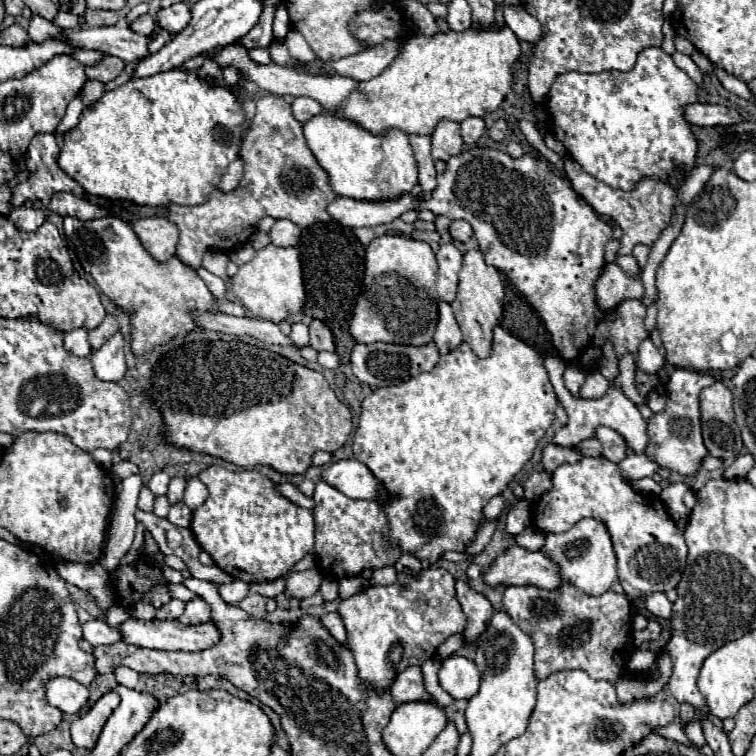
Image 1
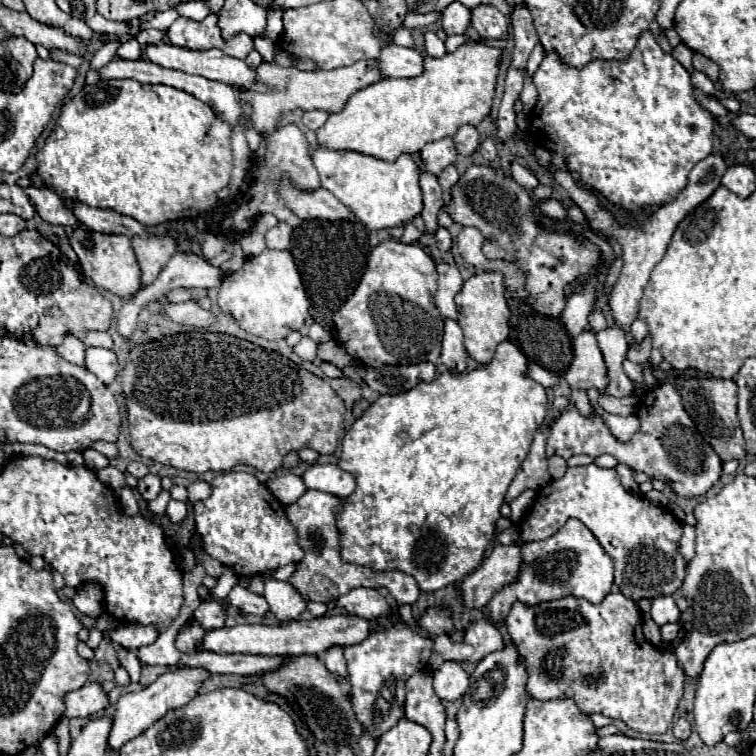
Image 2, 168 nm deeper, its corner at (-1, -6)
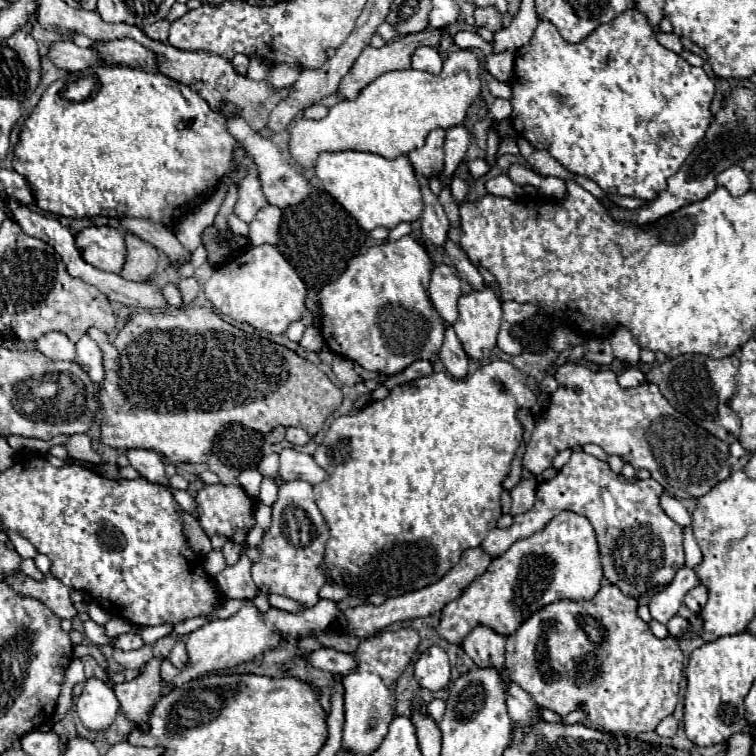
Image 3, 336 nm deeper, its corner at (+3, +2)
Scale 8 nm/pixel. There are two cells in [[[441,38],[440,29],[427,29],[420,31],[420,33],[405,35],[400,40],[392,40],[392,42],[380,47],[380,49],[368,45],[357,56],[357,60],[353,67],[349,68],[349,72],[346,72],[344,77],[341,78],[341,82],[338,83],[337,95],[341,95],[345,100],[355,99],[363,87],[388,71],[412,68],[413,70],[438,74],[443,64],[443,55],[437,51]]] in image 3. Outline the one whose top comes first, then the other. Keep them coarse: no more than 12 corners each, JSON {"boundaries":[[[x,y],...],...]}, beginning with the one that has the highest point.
{"boundaries":[[[440,29],[365,47],[338,83],[337,95],[355,99],[388,71],[410,69],[419,45],[437,48]],[[427,45],[410,55],[411,68],[438,74],[443,55]]]}

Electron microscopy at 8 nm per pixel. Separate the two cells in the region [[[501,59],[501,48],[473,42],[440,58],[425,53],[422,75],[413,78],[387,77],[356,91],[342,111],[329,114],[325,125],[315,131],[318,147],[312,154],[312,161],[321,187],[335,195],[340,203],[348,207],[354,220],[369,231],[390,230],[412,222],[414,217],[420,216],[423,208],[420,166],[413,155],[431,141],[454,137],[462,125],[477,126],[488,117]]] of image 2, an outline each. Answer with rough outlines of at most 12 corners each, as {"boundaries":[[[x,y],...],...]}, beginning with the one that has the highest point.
{"boundaries":[[[501,48],[425,53],[356,91],[318,147],[394,162],[477,126]],[[317,147],[321,187],[367,230],[420,216],[420,166]]]}

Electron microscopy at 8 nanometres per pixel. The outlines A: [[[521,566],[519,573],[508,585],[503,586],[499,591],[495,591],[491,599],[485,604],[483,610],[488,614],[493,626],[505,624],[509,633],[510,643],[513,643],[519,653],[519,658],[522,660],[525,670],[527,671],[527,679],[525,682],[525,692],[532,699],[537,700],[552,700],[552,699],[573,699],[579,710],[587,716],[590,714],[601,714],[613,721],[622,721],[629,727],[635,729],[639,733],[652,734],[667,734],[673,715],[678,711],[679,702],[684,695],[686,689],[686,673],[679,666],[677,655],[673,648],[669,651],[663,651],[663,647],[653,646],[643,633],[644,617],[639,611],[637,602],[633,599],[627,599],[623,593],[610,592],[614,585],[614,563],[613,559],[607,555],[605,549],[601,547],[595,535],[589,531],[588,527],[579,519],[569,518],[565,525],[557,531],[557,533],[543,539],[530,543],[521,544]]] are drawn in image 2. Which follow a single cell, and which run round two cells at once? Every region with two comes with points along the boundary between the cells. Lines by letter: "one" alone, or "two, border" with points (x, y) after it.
A: two, border (609, 591), (597, 603), (572, 595), (534, 605), (517, 601), (509, 609), (505, 623)

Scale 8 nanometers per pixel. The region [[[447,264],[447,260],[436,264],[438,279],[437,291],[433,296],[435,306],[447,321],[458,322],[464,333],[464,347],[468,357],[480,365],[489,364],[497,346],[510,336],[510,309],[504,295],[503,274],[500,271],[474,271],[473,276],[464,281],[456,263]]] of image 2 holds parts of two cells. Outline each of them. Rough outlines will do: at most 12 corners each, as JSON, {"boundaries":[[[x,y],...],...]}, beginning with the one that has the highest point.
{"boundaries":[[[455,262],[436,264],[433,300],[447,321],[458,319],[454,298],[464,280]],[[474,271],[454,300],[468,357],[510,336],[500,271]]]}

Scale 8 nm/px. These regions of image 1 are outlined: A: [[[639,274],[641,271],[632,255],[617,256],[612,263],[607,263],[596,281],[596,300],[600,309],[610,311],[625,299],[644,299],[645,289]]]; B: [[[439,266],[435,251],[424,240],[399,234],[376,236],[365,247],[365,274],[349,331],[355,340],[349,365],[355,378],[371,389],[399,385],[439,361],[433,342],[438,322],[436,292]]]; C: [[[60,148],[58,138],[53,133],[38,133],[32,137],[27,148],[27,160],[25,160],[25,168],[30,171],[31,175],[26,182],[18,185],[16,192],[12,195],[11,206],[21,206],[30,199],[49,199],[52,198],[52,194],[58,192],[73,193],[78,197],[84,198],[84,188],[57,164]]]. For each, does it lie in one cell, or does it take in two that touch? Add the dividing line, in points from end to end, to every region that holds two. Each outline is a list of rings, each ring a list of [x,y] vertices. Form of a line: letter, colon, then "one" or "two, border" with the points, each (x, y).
A: two, border (613, 262), (627, 274), (638, 277)
B: two, border (432, 342), (419, 345), (382, 341), (356, 344)
C: one

